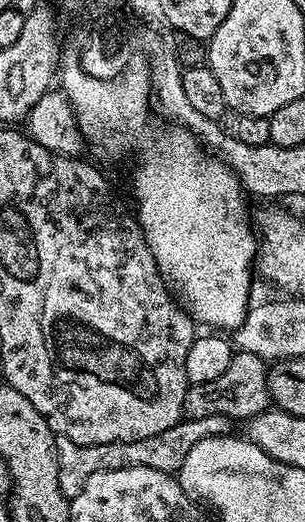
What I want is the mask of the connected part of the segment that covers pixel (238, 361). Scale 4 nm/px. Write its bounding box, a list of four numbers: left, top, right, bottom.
[182,351,271,422]

